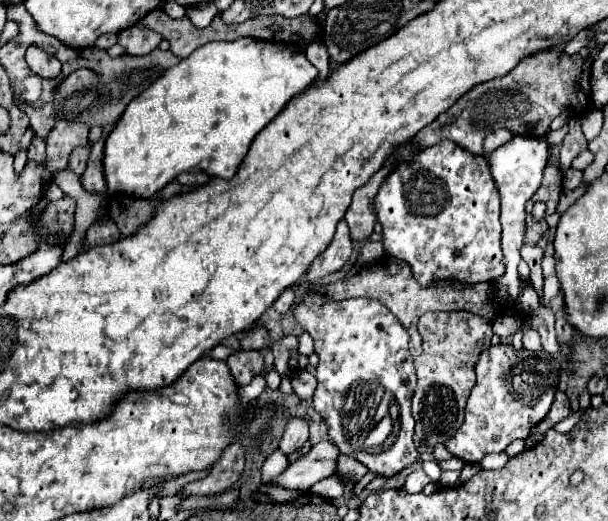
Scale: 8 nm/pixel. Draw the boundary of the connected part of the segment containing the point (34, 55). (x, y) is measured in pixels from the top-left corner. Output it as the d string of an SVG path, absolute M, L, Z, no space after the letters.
M28 47L26 61L28 61L28 67L40 77L56 77L62 71L62 63L54 55L40 51L40 47Z

